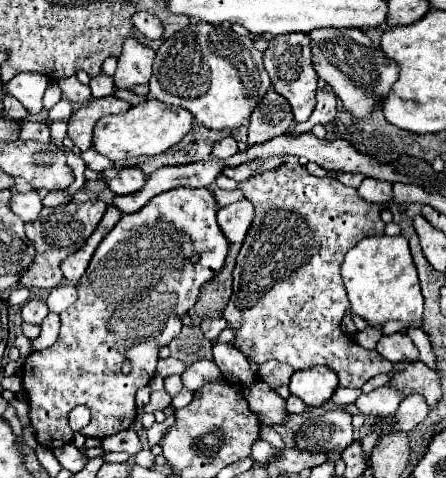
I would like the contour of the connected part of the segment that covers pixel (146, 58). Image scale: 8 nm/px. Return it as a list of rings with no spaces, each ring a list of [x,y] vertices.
[[[128,40],[128,44],[124,44],[124,52],[118,58],[114,84],[118,88],[126,88],[128,92],[132,92],[132,88],[138,84],[148,84],[152,76],[152,62],[154,50],[142,46],[136,40]]]

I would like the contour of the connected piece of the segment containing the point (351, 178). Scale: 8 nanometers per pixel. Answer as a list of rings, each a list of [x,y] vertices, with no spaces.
[[[330,170],[329,174],[331,177],[342,182],[342,184],[344,184],[345,186],[350,186],[354,188],[358,188],[362,180],[365,178],[363,174],[347,173],[336,170]]]

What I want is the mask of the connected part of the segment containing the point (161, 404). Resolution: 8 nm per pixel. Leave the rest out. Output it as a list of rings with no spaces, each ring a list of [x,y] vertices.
[[[158,390],[158,392],[152,392],[152,398],[146,406],[142,406],[140,410],[142,412],[156,412],[156,410],[164,410],[168,404],[172,402],[172,396],[166,392],[166,390]]]

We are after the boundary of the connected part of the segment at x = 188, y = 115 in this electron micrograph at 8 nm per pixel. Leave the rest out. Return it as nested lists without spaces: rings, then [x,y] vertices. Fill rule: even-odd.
[[[150,96],[146,102],[132,106],[124,114],[100,118],[94,128],[94,150],[112,162],[124,162],[138,156],[154,156],[178,144],[192,130],[192,126],[192,112],[184,108],[172,108]]]

